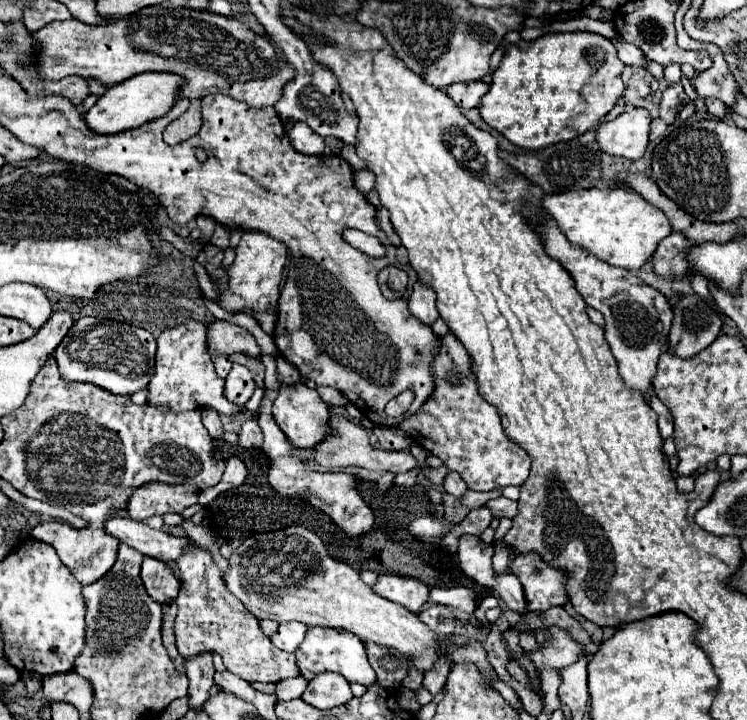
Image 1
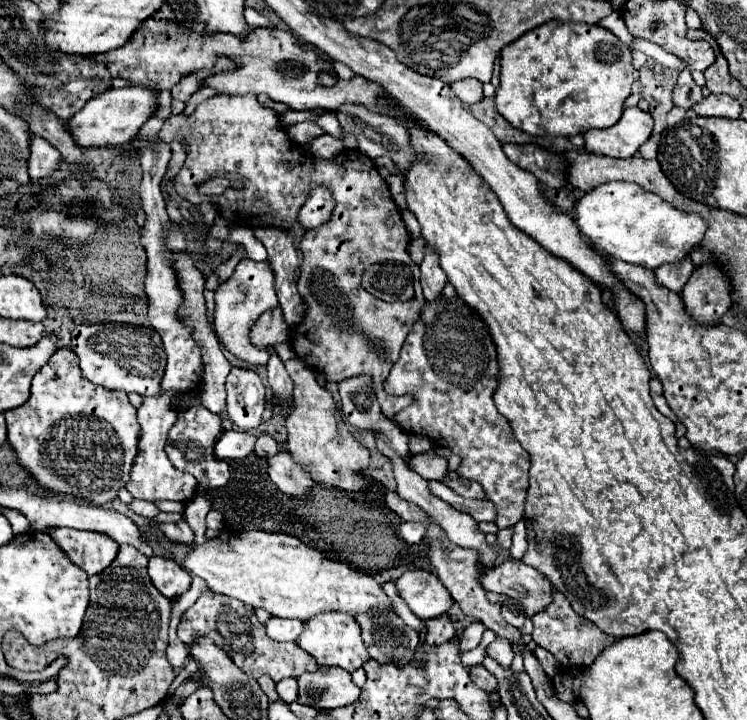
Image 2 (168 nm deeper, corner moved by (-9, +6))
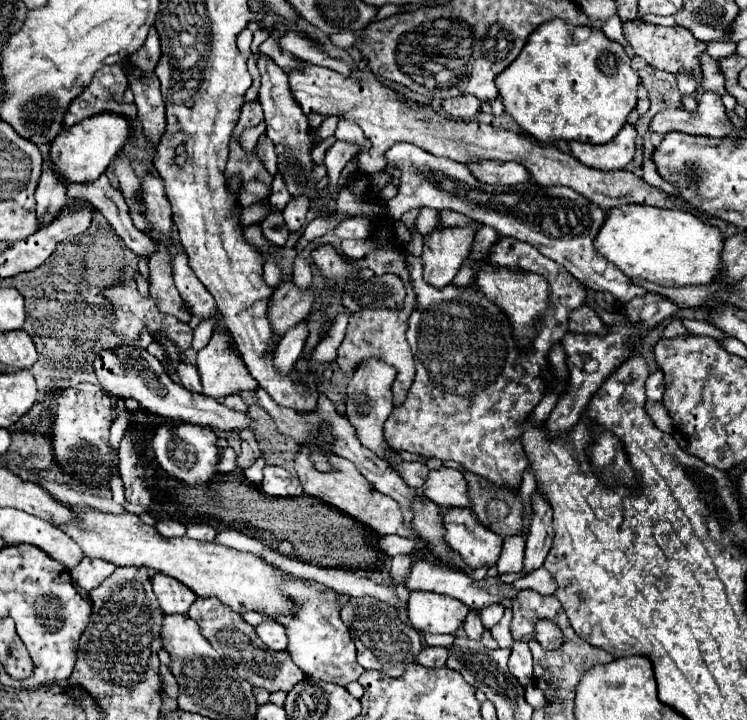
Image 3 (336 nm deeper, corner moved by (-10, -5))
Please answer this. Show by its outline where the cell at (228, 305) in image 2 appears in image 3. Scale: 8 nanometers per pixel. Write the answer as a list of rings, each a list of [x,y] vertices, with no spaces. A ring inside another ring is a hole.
[[[214,332],[208,346],[198,352],[196,368],[202,382],[202,392],[218,402],[226,396],[254,390],[256,382],[248,376],[242,360],[236,360],[224,344],[224,332]]]

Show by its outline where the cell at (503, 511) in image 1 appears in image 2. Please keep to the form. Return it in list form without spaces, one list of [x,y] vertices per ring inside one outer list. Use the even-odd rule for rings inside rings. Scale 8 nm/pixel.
[[[429,481],[429,487],[431,487],[431,493],[437,493],[437,497],[447,501],[455,509],[469,513],[475,521],[493,521],[497,517],[497,509],[487,499],[465,499],[465,497],[459,497],[447,485],[443,485],[441,481]]]

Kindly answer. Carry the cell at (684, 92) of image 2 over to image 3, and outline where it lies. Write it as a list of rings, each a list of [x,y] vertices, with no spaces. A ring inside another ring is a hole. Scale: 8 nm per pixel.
[[[680,72],[680,74],[676,74],[676,82],[678,82],[678,90],[680,90],[682,96],[690,96],[698,88],[698,80],[696,80],[694,74]]]

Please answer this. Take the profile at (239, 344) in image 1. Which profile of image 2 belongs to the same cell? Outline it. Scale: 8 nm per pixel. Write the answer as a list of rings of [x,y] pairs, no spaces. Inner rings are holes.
[[[281,309],[263,313],[249,331],[249,339],[257,349],[265,349],[289,339],[289,325],[283,319]]]

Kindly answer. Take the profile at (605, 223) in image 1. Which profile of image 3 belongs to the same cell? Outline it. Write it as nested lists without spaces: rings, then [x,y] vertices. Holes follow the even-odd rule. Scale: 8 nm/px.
[[[626,204],[608,212],[604,228],[600,228],[596,236],[596,250],[610,262],[614,262],[628,278],[644,278],[660,286],[700,286],[712,284],[722,274],[722,248],[724,236],[722,230],[710,226],[690,212],[684,210],[668,210],[668,208],[654,208],[654,206],[640,206],[640,204]]]

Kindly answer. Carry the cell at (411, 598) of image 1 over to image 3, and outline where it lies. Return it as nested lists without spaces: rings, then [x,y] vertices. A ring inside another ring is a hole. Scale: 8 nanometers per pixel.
[[[412,592],[408,600],[408,620],[412,626],[432,634],[454,634],[468,612],[460,600],[432,592]]]

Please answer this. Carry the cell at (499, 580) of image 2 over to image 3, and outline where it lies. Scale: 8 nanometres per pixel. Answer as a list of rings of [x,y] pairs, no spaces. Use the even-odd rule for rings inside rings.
[[[418,560],[410,566],[410,572],[408,572],[408,578],[404,582],[404,586],[414,592],[414,590],[422,590],[422,592],[436,592],[436,594],[446,594],[450,598],[456,598],[460,602],[464,602],[468,608],[474,608],[474,610],[482,610],[490,604],[496,604],[500,602],[504,596],[512,598],[516,596],[514,588],[510,584],[502,584],[500,578],[484,578],[480,582],[472,580],[466,572],[456,572],[454,566],[446,566],[446,564],[432,564],[432,562],[426,562],[426,560]]]

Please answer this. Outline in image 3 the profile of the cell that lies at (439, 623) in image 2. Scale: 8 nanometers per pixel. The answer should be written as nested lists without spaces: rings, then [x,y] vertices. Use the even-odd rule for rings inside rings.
[[[422,648],[414,662],[420,666],[426,666],[426,668],[440,668],[440,666],[444,666],[446,658],[448,658],[446,648]]]

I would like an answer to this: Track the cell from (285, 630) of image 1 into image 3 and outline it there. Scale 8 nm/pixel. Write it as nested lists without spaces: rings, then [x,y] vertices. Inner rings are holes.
[[[264,620],[262,624],[258,624],[256,628],[256,634],[260,636],[260,640],[272,648],[272,650],[286,650],[288,646],[288,638],[286,638],[286,632],[282,628],[282,624],[274,622],[274,620]]]

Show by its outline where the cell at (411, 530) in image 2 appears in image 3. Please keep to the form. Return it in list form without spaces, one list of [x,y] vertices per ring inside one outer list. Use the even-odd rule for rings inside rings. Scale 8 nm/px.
[[[382,536],[378,540],[378,550],[384,554],[384,556],[396,556],[396,554],[402,554],[402,552],[412,552],[416,550],[416,542],[412,540],[406,540],[406,538],[400,538],[400,536]]]

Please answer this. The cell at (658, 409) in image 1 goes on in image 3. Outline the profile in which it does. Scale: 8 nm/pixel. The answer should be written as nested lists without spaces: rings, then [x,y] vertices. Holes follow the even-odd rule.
[[[656,370],[648,376],[646,380],[646,394],[648,394],[648,400],[662,400],[662,394],[664,394],[664,374],[662,370]]]

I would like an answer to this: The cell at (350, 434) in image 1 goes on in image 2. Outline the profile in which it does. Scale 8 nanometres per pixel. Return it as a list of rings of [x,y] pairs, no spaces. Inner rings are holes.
[[[419,453],[413,455],[413,471],[417,471],[423,479],[431,481],[431,479],[445,479],[447,473],[447,459],[439,457],[435,453]]]

